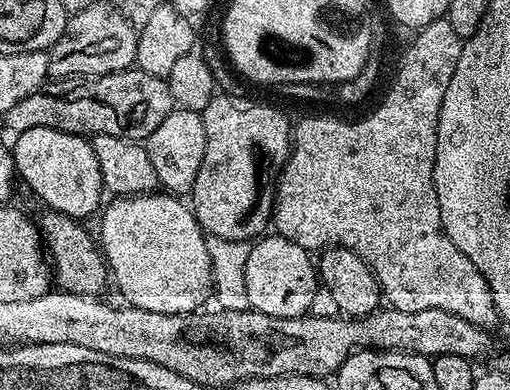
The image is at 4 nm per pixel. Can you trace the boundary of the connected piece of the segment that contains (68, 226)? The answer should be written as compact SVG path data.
M45 210L42 213L39 231L56 287L62 292L73 292L86 298L101 294L105 288L105 280L107 284L107 265L98 243L94 237L92 240L88 230L81 225L84 223L62 212Z

